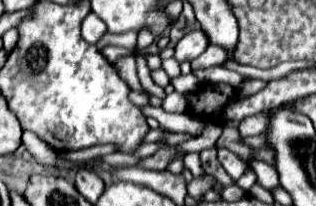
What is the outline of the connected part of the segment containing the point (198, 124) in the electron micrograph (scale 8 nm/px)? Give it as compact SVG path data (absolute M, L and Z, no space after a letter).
M147 105L141 110L146 117L155 118L162 128L170 132L189 133L198 136L205 127L204 121L191 113L167 113L161 107L152 105Z

